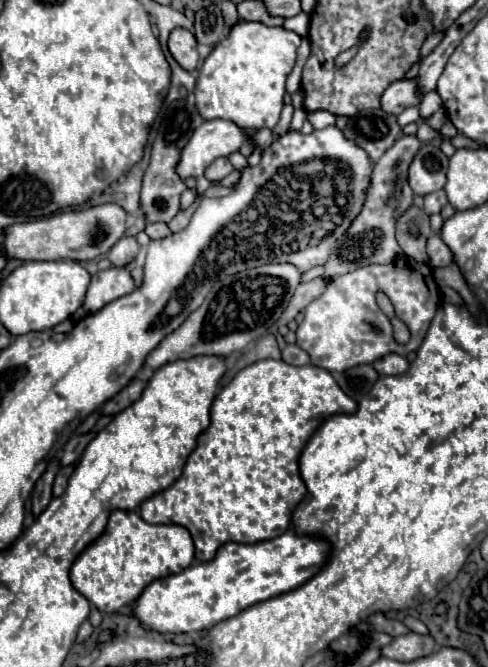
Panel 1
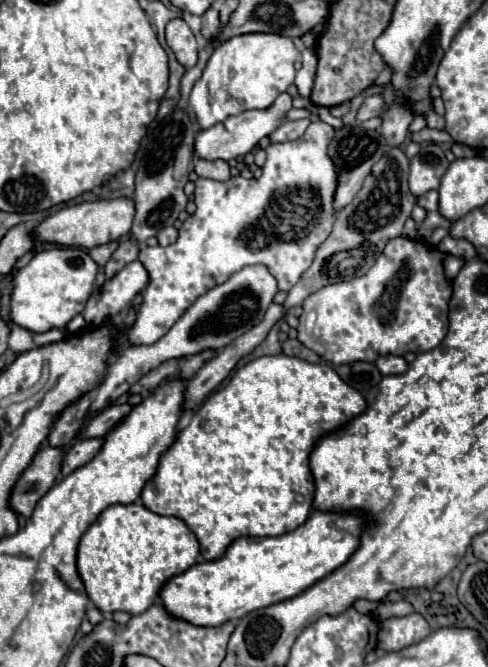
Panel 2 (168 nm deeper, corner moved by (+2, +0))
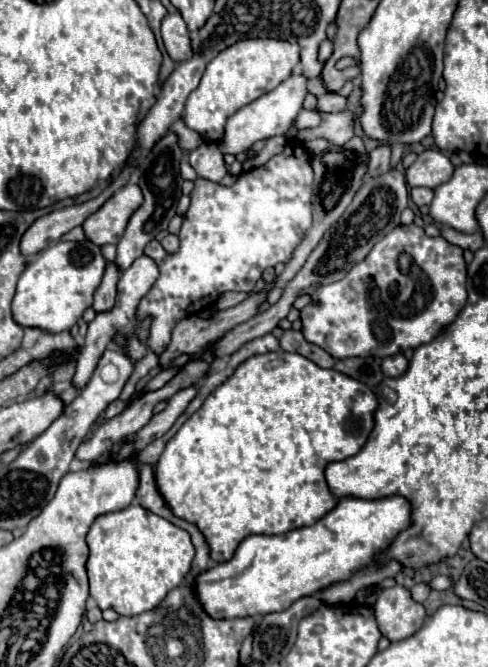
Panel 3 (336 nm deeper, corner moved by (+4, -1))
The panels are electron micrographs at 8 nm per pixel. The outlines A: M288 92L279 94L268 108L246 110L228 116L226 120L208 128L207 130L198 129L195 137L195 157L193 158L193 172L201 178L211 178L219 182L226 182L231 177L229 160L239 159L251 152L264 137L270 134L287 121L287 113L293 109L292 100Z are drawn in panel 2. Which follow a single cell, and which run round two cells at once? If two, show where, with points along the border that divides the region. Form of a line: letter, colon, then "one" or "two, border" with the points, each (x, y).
A: two, border (196, 156), (200, 156), (203, 159), (218, 158), (227, 161)

